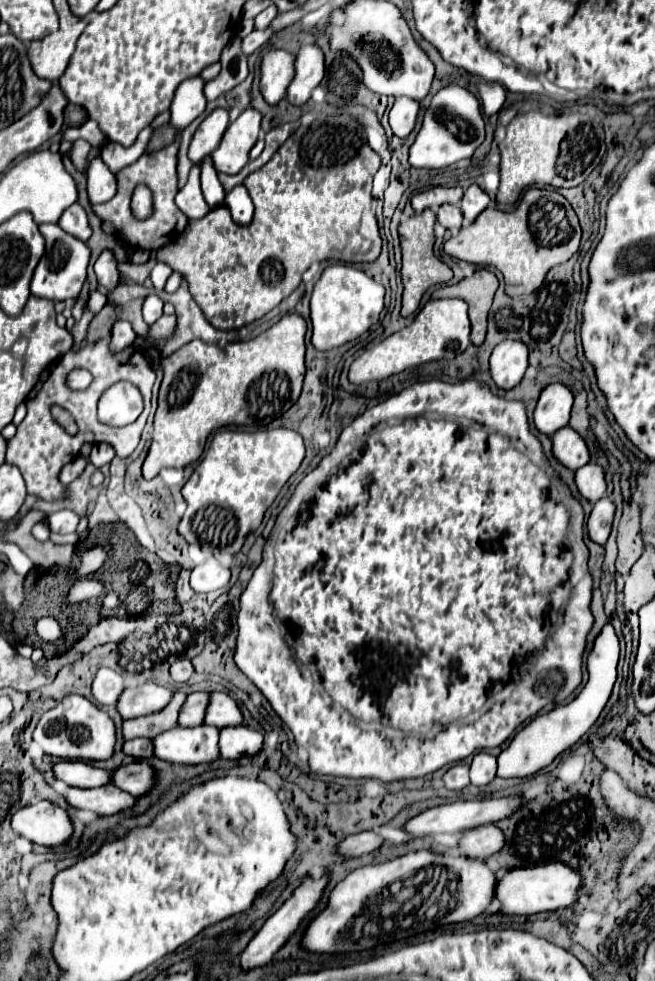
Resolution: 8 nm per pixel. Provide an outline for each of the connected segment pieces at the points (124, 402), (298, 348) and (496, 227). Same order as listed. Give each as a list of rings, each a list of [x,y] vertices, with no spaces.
[[[119,382],[107,389],[98,402],[98,419],[112,427],[134,423],[144,408],[139,390],[128,382]]]
[[[298,313],[284,315],[268,331],[250,341],[226,347],[190,341],[164,361],[164,379],[154,415],[154,435],[142,465],[146,479],[164,467],[186,467],[200,459],[206,437],[226,425],[264,427],[282,417],[300,397],[306,373],[304,337],[306,321]]]
[[[528,189],[520,205],[508,213],[490,207],[484,209],[484,213],[480,213],[480,217],[472,225],[462,227],[456,237],[446,241],[444,251],[454,259],[462,259],[474,265],[492,265],[500,269],[500,273],[504,275],[508,297],[530,295],[544,283],[546,273],[554,265],[566,263],[580,247],[580,231],[572,233],[572,237],[566,243],[554,247],[542,247],[534,241],[535,236],[529,227],[528,213],[532,203],[536,203],[542,195],[542,189]]]

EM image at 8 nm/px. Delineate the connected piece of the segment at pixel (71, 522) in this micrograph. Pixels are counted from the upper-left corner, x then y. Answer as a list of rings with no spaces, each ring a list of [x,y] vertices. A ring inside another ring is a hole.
[[[62,509],[62,511],[56,511],[56,513],[48,515],[48,523],[50,523],[50,529],[54,533],[64,535],[64,533],[74,533],[76,531],[76,527],[80,523],[80,517],[70,509]]]

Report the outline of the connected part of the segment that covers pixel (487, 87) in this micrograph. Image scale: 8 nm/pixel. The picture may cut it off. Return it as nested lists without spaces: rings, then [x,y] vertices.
[[[480,83],[478,91],[480,91],[480,99],[486,115],[494,115],[502,109],[506,101],[506,89],[500,83]]]

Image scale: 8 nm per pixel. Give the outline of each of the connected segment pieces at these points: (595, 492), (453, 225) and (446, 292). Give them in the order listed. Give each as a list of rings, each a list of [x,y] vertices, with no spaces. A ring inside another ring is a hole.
[[[588,463],[574,473],[574,481],[578,487],[578,493],[588,501],[596,503],[598,499],[604,497],[606,493],[606,481],[604,481],[604,471],[596,463]]]
[[[442,205],[438,209],[438,223],[444,229],[460,229],[462,225],[462,211],[458,205]]]
[[[478,269],[472,277],[462,279],[456,285],[444,285],[432,293],[432,299],[448,299],[456,297],[468,303],[470,321],[472,321],[472,345],[482,345],[486,339],[486,319],[498,289],[498,279],[488,269]]]

